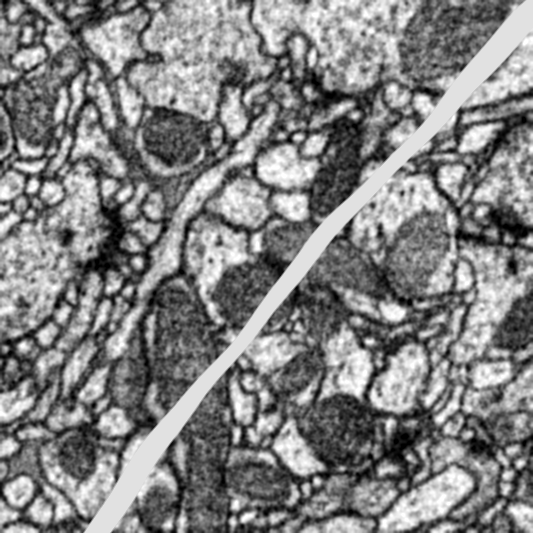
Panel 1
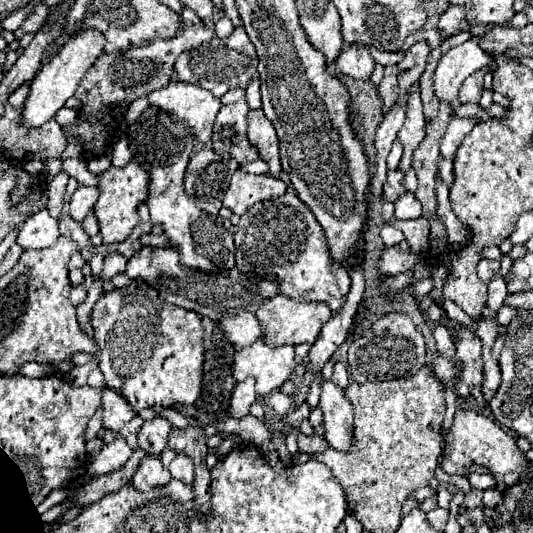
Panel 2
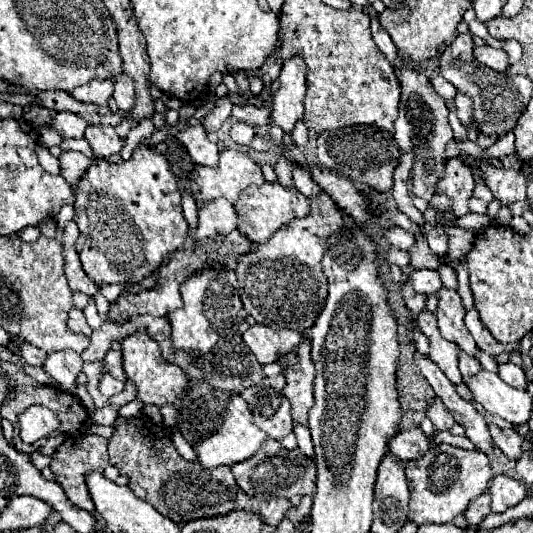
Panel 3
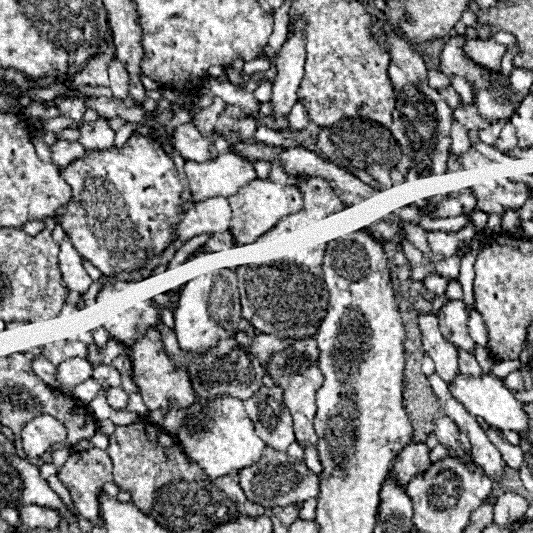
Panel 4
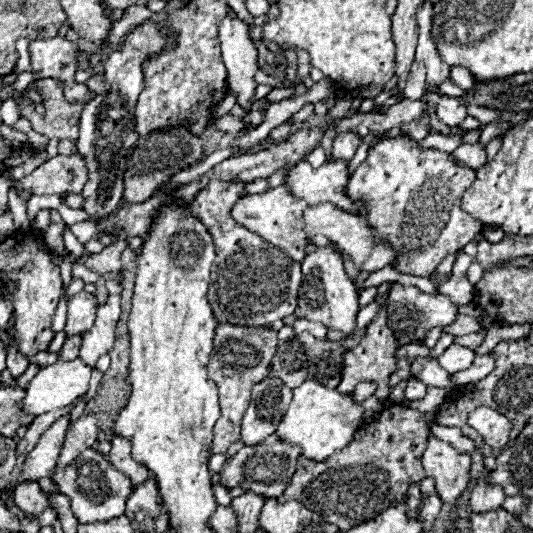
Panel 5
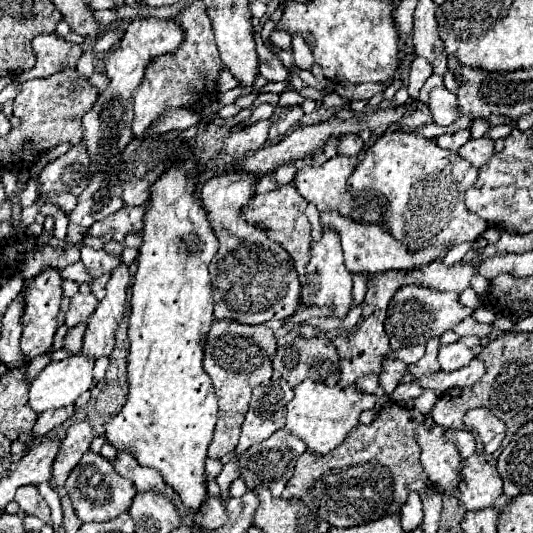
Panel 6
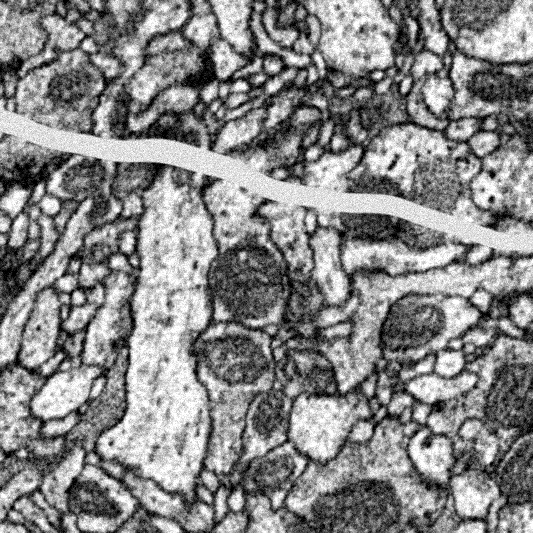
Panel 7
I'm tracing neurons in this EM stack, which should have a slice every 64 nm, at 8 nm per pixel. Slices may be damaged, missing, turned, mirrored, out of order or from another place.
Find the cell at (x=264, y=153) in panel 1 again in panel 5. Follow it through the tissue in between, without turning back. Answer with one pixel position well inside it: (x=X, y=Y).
(x=329, y=185)

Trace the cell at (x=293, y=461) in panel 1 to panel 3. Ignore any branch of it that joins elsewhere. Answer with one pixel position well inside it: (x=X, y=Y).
(x=235, y=439)

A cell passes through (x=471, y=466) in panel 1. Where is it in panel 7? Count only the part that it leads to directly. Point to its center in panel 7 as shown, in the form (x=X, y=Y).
(x=433, y=456)

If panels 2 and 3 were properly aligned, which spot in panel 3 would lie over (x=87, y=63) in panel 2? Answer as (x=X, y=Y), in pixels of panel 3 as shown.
(x=152, y=513)

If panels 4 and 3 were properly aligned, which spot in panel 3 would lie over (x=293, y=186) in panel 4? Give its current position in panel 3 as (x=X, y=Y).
(x=296, y=194)

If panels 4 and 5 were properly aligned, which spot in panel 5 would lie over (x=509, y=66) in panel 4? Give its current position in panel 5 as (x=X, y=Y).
(x=22, y=70)

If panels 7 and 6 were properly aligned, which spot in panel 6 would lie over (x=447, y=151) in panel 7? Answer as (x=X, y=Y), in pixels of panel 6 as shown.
(x=446, y=158)

